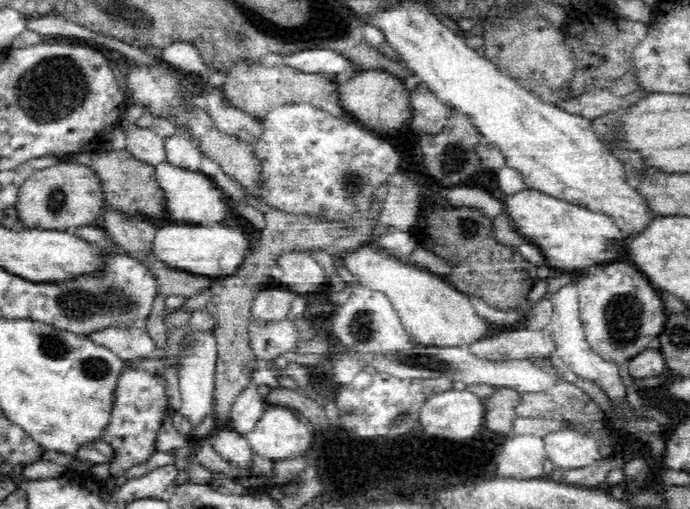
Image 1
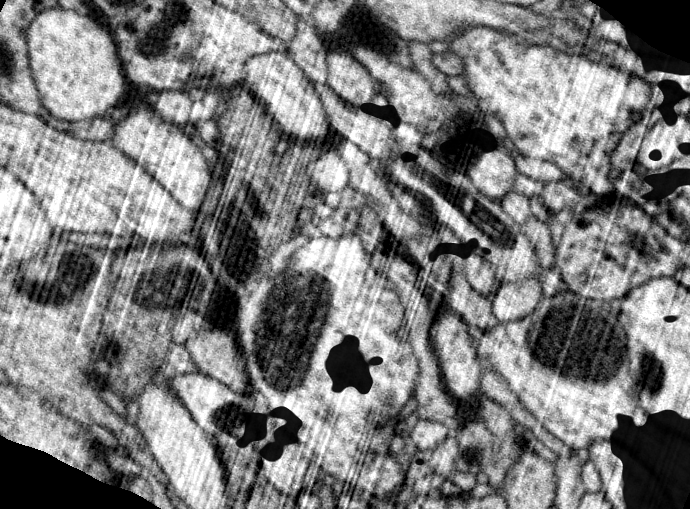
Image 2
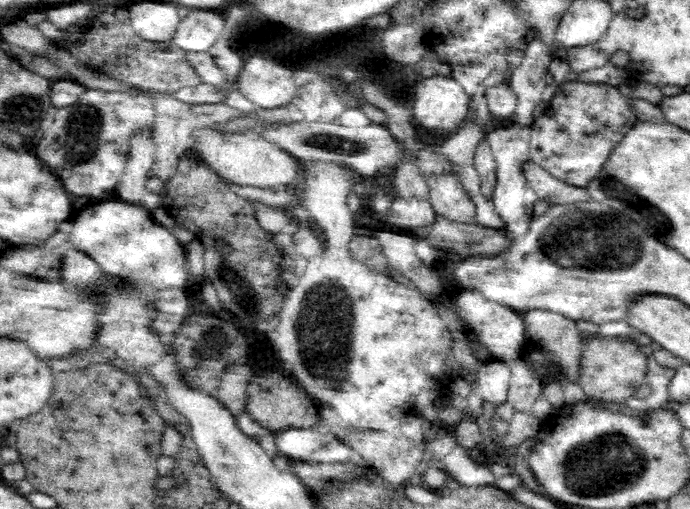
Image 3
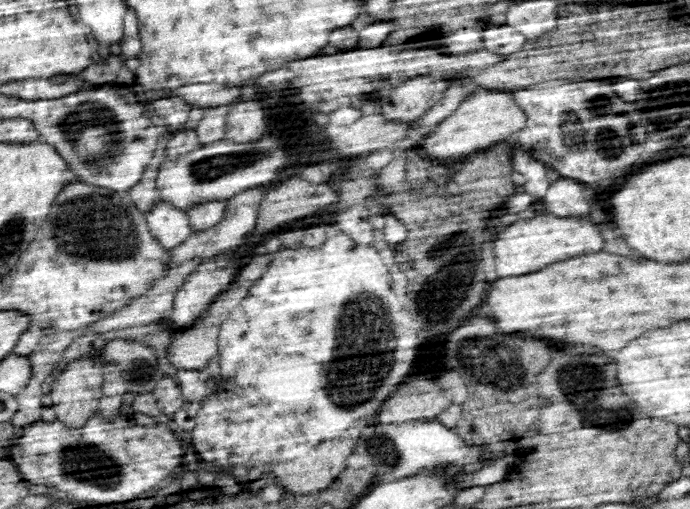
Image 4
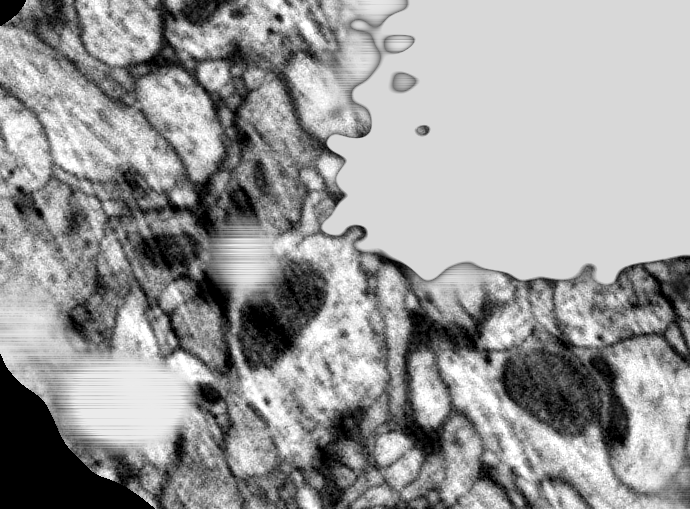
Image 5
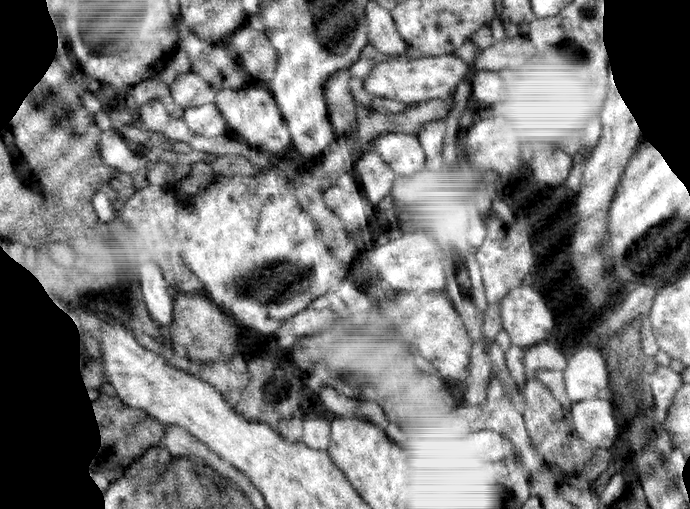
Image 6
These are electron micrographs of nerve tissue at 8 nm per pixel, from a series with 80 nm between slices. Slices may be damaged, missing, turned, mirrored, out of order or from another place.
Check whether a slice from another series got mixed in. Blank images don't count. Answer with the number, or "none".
none

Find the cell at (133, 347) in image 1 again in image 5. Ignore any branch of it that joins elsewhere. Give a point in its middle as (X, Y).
(540, 287)

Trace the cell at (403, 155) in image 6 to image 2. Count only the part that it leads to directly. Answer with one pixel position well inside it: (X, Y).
(477, 270)

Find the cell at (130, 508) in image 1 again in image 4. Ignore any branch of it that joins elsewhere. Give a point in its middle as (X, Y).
(100, 6)

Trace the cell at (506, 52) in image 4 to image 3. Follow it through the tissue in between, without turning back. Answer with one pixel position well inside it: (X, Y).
(197, 32)

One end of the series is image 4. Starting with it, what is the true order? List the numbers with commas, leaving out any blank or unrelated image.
4, 2, 5, 3, 6, 1

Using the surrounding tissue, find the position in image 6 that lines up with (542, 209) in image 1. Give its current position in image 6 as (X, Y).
(354, 458)

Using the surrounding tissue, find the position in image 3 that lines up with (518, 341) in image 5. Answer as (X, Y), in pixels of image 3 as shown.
(535, 218)

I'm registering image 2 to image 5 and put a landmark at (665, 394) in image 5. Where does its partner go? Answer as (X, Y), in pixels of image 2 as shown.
(687, 326)

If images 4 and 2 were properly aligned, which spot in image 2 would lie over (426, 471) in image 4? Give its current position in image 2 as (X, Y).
(177, 415)

